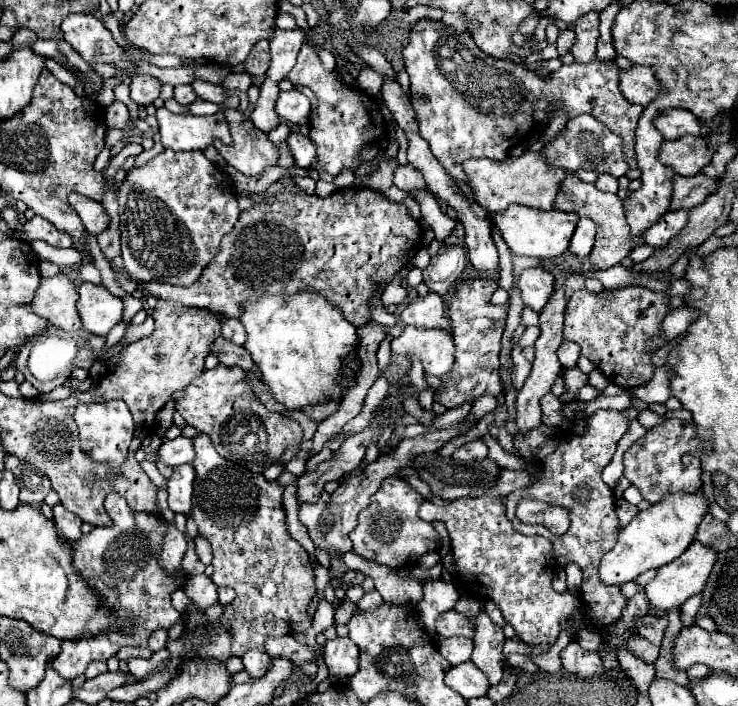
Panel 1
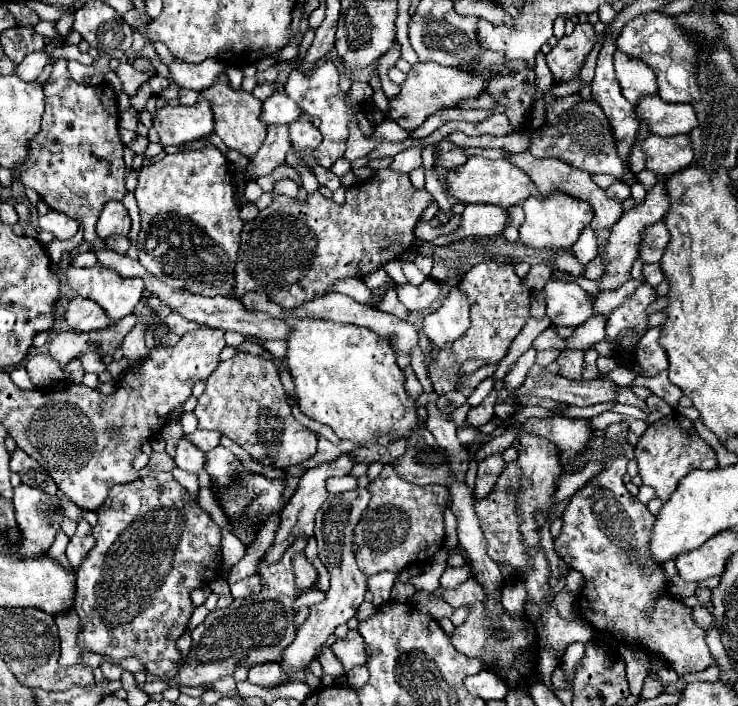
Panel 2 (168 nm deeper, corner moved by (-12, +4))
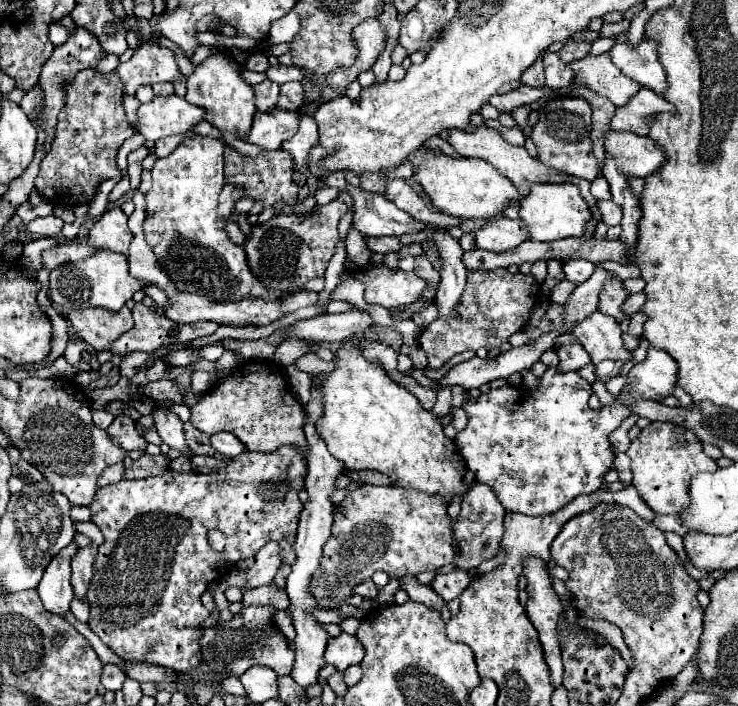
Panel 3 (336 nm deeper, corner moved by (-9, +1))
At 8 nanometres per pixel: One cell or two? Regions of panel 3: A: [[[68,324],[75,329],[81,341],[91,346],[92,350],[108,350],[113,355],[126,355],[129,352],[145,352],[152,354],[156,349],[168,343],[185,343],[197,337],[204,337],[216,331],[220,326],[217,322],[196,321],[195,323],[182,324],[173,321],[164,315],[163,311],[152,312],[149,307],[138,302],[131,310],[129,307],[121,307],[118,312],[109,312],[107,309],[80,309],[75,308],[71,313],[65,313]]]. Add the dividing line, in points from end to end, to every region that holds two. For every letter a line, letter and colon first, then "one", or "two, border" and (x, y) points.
A: two, border (132, 311), (133, 325), (123, 332), (110, 345), (109, 349)

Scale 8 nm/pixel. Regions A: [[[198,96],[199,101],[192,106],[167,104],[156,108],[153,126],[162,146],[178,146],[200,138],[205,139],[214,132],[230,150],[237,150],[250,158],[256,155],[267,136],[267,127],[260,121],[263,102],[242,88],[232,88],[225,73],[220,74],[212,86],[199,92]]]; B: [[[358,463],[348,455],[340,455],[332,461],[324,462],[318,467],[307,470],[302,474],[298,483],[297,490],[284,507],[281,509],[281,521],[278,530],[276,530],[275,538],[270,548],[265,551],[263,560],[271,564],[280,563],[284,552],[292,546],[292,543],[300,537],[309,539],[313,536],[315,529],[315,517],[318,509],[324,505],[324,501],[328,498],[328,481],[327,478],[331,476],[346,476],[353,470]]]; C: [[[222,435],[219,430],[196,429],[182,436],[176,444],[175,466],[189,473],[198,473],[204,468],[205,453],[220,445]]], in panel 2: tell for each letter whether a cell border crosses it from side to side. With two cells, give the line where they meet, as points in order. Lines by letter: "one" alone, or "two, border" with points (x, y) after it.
A: two, border (199, 99), (204, 98), (209, 103), (213, 114), (213, 131)
B: one
C: two, border (184, 437), (195, 445), (205, 452)

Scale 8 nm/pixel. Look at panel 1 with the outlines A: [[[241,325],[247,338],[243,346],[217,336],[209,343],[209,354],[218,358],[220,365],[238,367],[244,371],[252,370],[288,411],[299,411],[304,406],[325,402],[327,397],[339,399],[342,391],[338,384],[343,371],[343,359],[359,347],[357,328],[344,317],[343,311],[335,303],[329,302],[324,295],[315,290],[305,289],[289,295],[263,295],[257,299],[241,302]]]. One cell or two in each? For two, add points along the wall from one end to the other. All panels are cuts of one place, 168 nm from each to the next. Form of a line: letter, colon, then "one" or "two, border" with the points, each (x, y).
A: two, border (243, 346), (255, 364), (260, 376)

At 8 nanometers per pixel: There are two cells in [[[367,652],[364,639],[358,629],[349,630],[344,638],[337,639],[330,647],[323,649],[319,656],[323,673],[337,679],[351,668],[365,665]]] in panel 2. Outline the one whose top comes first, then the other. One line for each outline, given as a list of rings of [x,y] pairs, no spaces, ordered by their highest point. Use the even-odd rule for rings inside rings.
[[[358,629],[349,630],[344,638],[337,639],[332,646],[330,646],[332,653],[336,655],[338,661],[342,663],[345,671],[350,671],[361,665],[365,665],[367,660],[367,652],[364,639]]]
[[[330,647],[323,649],[323,653],[319,656],[319,661],[325,675],[327,674],[328,676],[332,676],[332,678],[337,679],[344,676],[346,673],[344,666],[338,661],[336,655],[332,653]]]

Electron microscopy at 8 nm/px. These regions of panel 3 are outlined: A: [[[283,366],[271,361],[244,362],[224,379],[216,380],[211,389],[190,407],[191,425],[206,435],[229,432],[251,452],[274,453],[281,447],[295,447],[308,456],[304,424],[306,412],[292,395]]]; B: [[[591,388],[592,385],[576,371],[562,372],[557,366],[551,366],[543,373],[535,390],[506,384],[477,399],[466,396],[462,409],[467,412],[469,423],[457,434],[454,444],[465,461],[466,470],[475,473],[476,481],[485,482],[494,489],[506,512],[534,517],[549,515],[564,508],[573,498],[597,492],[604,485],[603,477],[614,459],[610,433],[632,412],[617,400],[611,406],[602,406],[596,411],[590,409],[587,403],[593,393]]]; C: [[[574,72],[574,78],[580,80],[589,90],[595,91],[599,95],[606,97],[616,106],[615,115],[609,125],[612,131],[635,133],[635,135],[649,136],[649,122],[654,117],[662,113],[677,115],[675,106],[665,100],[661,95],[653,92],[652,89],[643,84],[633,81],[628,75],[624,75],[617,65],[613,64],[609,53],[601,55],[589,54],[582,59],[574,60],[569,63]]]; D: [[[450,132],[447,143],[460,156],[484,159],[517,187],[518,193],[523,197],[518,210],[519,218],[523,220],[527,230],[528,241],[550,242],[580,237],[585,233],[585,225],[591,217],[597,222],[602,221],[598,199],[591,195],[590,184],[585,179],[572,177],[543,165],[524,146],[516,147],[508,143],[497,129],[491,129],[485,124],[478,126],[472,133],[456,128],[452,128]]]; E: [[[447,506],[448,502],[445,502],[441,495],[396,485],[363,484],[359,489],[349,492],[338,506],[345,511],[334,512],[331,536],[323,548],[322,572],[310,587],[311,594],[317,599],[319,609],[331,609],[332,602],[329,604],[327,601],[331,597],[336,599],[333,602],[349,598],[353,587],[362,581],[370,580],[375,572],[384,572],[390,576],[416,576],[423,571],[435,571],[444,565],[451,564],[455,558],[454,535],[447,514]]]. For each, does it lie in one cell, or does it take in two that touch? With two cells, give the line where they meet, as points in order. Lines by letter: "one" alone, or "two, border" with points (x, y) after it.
A: one
B: one
C: two, border (643, 86), (625, 104), (616, 107)
D: two, border (523, 197), (536, 183), (570, 182), (578, 188), (579, 194), (587, 204), (592, 216)
E: one

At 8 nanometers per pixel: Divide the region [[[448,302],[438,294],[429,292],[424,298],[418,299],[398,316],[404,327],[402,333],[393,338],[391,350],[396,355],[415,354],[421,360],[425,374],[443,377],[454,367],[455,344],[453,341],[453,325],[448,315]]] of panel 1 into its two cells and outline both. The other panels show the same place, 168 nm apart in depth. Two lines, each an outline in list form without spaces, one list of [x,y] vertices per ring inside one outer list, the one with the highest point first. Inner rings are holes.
[[[431,291],[424,298],[418,297],[398,316],[401,319],[400,323],[404,326],[412,326],[416,329],[445,330],[445,333],[451,335],[453,325],[447,309],[447,300]]]
[[[405,325],[402,333],[393,338],[391,350],[396,355],[415,354],[421,360],[425,374],[443,377],[454,367],[455,344],[452,335],[439,329],[416,329]]]

